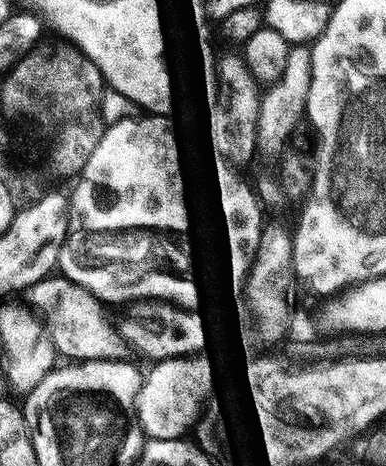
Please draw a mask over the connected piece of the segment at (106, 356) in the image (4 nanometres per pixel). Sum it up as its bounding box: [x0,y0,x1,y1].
[24,275,127,361]

